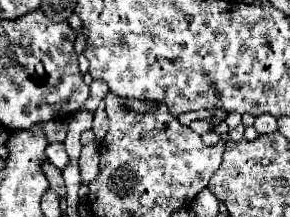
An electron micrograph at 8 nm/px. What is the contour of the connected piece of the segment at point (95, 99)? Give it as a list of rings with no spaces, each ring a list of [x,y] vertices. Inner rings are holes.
[[[94,80],[92,84],[90,84],[90,98],[86,100],[86,108],[90,110],[90,112],[96,112],[96,108],[98,108],[98,104],[102,102],[102,98],[108,94],[108,86],[106,86],[106,82],[102,82],[102,80]]]

